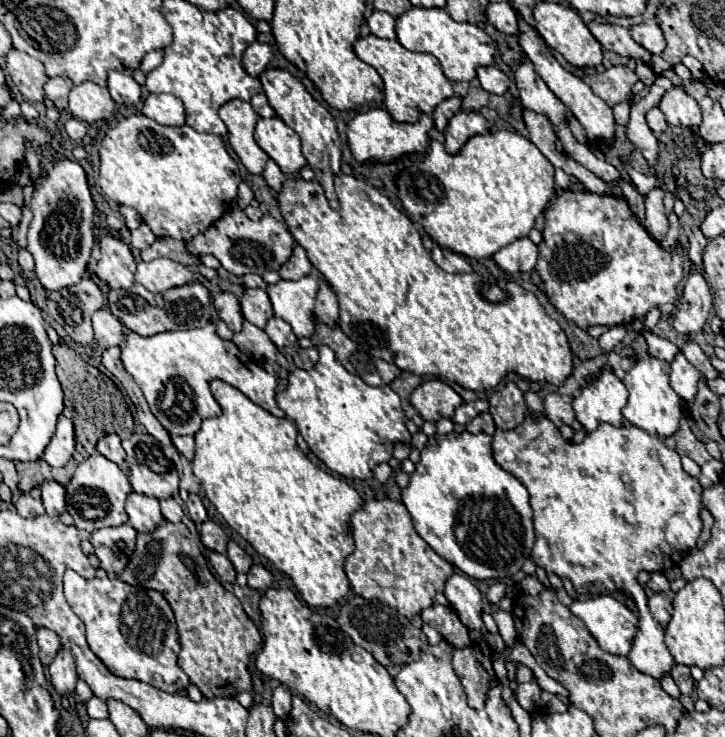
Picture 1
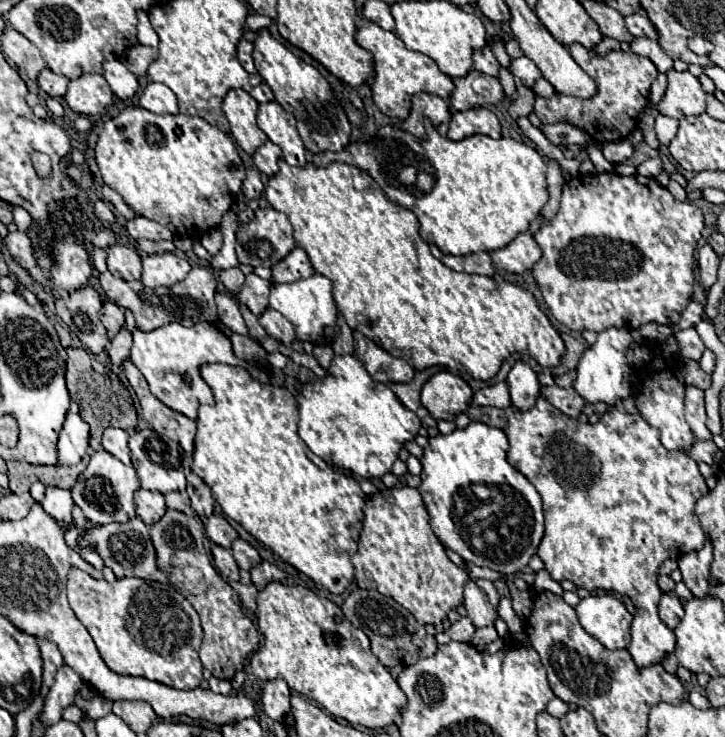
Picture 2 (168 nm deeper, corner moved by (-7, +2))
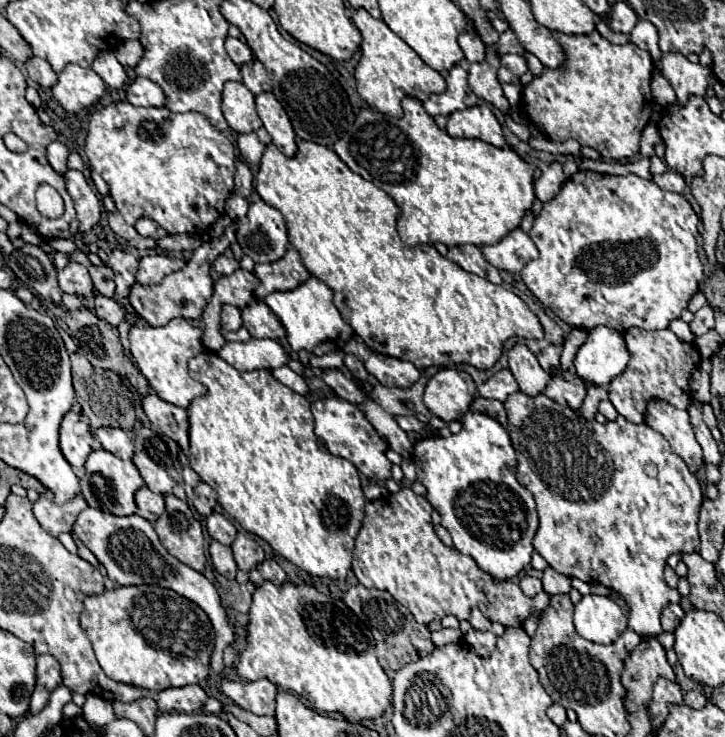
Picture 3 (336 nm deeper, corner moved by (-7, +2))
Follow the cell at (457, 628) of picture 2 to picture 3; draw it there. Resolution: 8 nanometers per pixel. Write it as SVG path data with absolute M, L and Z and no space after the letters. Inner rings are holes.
M441 629L440 631L435 631L431 635L431 639L433 639L433 643L437 647L441 647L441 645L455 643L455 641L463 641L463 633L459 629Z

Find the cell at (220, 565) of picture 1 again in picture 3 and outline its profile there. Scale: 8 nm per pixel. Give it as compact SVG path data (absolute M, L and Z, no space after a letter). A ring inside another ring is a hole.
M211 541L211 545L209 545L209 555L211 555L211 561L213 561L215 569L217 569L223 577L235 579L237 563L235 563L235 559L233 559L231 547L221 545L219 541Z

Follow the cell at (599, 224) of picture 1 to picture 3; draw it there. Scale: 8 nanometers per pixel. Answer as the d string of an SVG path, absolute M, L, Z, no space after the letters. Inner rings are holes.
M577 171L535 219L529 235L539 249L539 257L521 269L521 277L531 293L571 327L591 331L605 325L619 333L631 327L667 329L687 309L705 277L697 257L697 227L699 217L689 201L679 193L663 191L651 179Z

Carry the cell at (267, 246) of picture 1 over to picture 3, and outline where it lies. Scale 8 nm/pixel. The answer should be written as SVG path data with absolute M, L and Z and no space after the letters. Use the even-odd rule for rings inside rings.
M257 201L249 207L247 215L239 219L239 229L237 229L237 241L243 249L243 253L247 257L251 257L255 263L273 263L279 257L283 257L283 253L287 251L287 221L285 217L271 205Z

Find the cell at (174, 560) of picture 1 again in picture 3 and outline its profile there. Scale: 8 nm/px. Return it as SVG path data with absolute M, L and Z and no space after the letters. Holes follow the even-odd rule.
M165 495L165 513L157 519L155 531L163 543L163 547L177 557L181 563L189 565L191 569L205 573L205 547L203 547L203 533L201 533L201 523L193 517L189 505L175 495Z

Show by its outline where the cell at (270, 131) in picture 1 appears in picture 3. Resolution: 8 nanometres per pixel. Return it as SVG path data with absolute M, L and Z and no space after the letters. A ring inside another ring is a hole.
M261 93L255 97L255 105L257 105L257 115L263 121L263 127L267 129L267 133L271 135L275 147L283 155L293 157L297 153L295 131L281 103L275 99L273 93Z

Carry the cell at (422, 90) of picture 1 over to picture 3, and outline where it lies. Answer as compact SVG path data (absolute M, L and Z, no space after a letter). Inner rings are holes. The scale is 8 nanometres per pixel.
M357 9L353 15L353 23L361 33L361 59L355 69L357 91L369 103L369 107L391 117L403 117L401 109L403 97L415 97L423 101L423 97L431 93L445 91L447 85L443 75L425 65L421 57L401 37L397 37L383 21L373 19L365 9Z

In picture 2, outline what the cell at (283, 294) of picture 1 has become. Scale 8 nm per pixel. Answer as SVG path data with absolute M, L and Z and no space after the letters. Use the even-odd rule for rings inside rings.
M313 273L311 277L303 279L303 281L295 281L295 283L285 283L285 285L273 285L271 287L271 307L277 309L283 317L287 317L293 327L295 333L301 341L309 341L313 345L331 345L335 339L335 329L337 329L337 303L333 299L331 293L331 281L321 275L321 273Z

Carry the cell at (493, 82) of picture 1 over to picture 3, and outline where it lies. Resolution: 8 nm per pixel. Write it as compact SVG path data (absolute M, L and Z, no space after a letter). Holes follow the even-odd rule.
M473 33L459 35L459 45L461 45L461 49L465 53L465 59L469 63L485 61L485 45L483 45L483 41L477 35L473 35Z

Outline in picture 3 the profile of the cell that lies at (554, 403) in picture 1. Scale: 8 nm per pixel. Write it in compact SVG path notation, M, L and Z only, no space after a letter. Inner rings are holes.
M551 377L551 381L547 383L547 389L545 389L545 395L549 399L561 403L561 405L571 407L573 411L579 411L581 403L587 397L587 389L581 381L579 383L569 383L561 377Z

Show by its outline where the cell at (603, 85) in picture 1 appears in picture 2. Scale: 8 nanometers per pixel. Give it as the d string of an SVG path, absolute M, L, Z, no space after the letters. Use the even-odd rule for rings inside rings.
M579 43L569 45L569 51L571 51L571 57L577 61L577 65L595 81L597 93L589 99L569 97L563 93L555 93L549 99L535 95L535 105L533 105L535 115L545 125L547 123L569 123L581 129L583 133L587 133L597 143L621 141L629 137L629 133L637 127L639 113L649 105L649 87L659 73L657 67L647 57L635 55L633 51L611 51L601 57L593 49L587 49Z

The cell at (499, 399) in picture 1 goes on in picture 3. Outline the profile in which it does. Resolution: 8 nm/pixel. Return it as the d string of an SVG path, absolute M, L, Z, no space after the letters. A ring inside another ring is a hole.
M521 343L509 351L509 369L517 379L519 391L531 397L543 393L547 381L551 379L551 375L541 369L535 353Z

